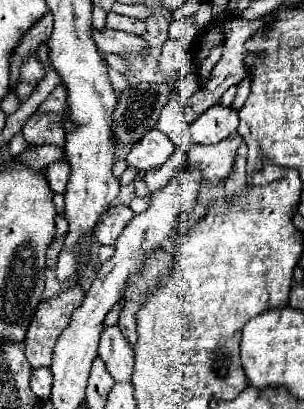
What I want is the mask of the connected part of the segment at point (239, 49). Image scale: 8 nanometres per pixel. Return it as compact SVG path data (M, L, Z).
M230 18L230 20L226 20L224 22L224 48L222 48L222 58L218 60L218 64L212 68L212 72L210 72L210 78L200 86L200 90L198 92L194 92L188 100L186 100L186 104L182 106L182 114L184 114L184 122L186 124L192 124L198 116L202 116L210 106L214 106L216 102L218 102L218 98L230 88L230 86L234 86L234 84L238 84L244 76L248 76L248 68L244 66L244 56L246 56L246 40L254 34L254 32L258 32L262 26L264 26L266 22L262 22L262 18L258 18L258 20L244 20L244 18Z

